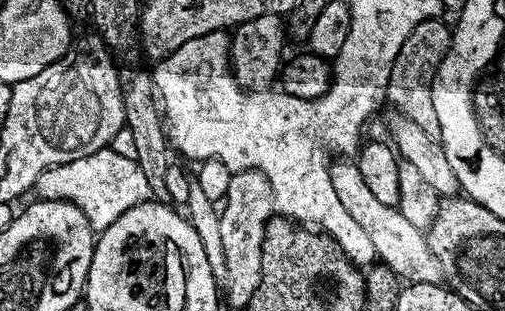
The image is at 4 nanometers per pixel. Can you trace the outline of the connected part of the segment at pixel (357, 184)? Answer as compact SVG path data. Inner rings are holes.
M332 162L330 168L333 189L337 193L337 197L341 197L341 205L345 205L349 217L353 217L353 221L357 221L357 225L361 225L361 229L365 229L365 234L369 236L369 241L373 241L373 249L378 262L382 266L393 269L393 273L408 284L442 284L444 277L441 261L437 261L425 232L417 229L417 225L412 225L401 214L398 207L384 205L373 194L373 189L369 189L369 185L365 185L365 181L361 181L361 169L358 162Z

